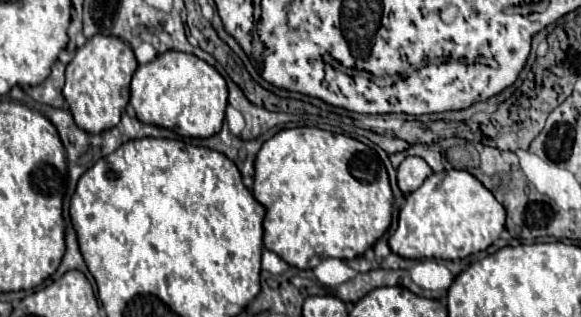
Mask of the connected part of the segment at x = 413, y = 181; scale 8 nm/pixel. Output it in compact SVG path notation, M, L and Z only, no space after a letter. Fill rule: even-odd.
M406 157L398 167L398 187L404 195L418 189L432 173L430 165L422 157Z

